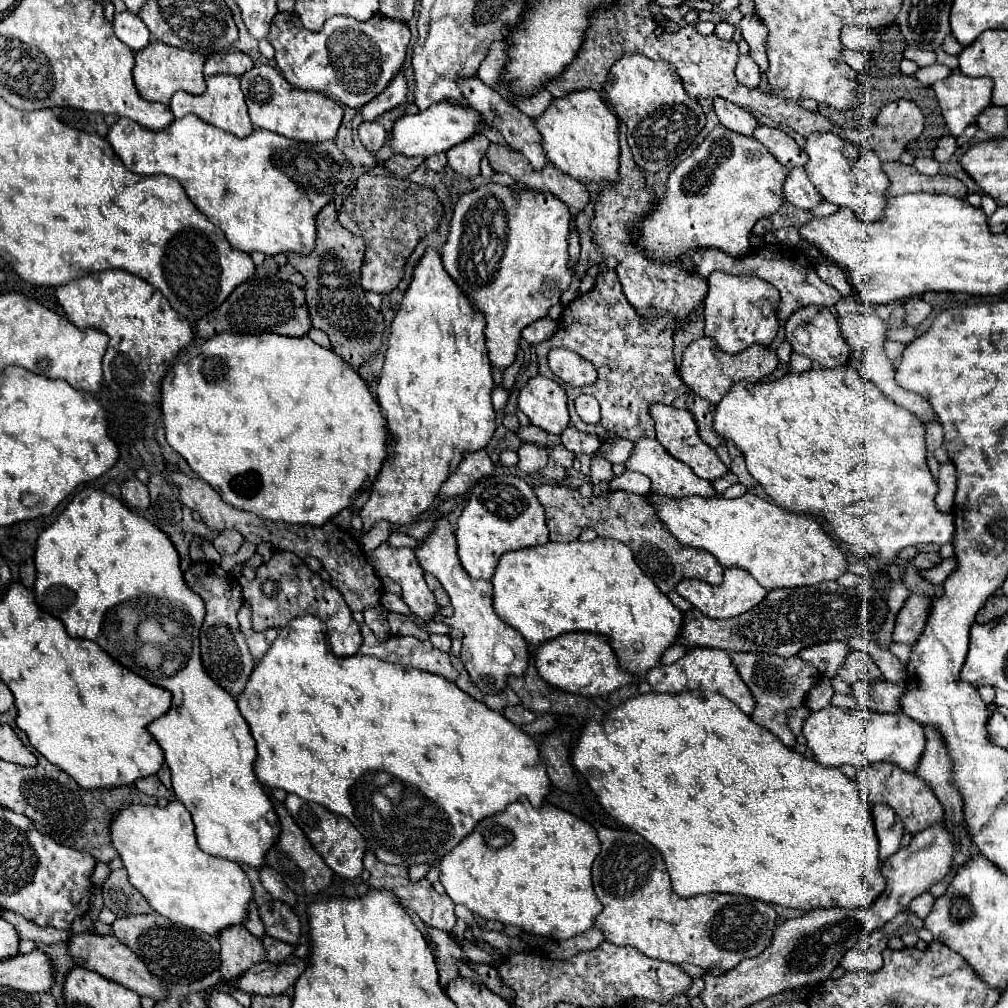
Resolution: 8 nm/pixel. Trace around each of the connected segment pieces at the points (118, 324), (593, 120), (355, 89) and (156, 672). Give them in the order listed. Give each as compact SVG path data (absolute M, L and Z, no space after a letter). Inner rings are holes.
M105 271L105 273L81 277L77 281L71 281L69 285L57 287L55 295L73 325L77 325L79 329L93 327L109 335L109 347L103 357L103 373L105 373L103 377L105 383L111 387L111 391L115 391L119 397L129 397L143 407L159 405L161 381L171 361L193 339L189 321L179 313L173 313L173 309L169 309L169 301L165 301L165 297L157 293L157 289L153 289L147 281L141 281L141 277L133 277L131 273L123 273L123 271Z
M581 91L581 93L569 93L569 97L555 99L553 105L535 119L537 131L543 137L543 149L549 157L549 161L561 169L565 175L569 175L575 181L589 181L597 183L599 187L615 185L619 181L619 119L609 109L609 105L601 99L599 91Z
M277 13L269 33L269 41L275 47L275 61L293 87L325 93L353 109L375 99L401 71L409 39L407 23L381 13L369 21L335 15L325 21L319 33L307 31L293 13Z
M87 487L77 493L57 521L39 535L35 567L35 603L45 613L61 619L71 637L95 641L113 659L119 659L121 665L173 693L169 713L153 721L149 731L165 751L173 791L193 817L199 847L213 857L225 857L239 865L265 867L265 855L279 839L281 825L273 801L255 777L253 765L257 751L247 721L241 717L235 699L213 685L213 681L205 677L205 669L201 669L197 637L205 617L205 605L201 597L189 593L171 539L145 517L121 505L119 499L101 489Z

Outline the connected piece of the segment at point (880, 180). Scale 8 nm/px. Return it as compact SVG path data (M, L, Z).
M817 131L805 139L805 153L809 155L805 171L825 201L837 207L849 207L861 221L881 219L887 201L885 191L889 187L889 179L881 171L881 161L873 151L861 149L859 145L837 137L835 133Z

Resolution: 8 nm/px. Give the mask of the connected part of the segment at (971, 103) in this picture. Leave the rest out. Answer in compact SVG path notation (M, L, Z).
M953 69L951 75L947 79L941 79L933 85L933 91L937 87L937 101L939 101L939 107L941 107L941 113L945 117L945 123L951 131L951 135L959 137L967 125L971 125L977 115L981 113L981 109L989 107L991 105L991 89L993 89L993 81L989 77L967 77L963 75L959 69Z

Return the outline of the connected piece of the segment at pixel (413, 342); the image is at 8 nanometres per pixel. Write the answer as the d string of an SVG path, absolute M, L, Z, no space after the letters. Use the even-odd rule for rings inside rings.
M429 249L415 267L413 281L403 295L401 309L391 325L385 365L377 383L377 399L391 429L391 455L371 487L369 501L359 511L363 527L354 533L356 538L361 538L383 519L395 527L415 523L419 515L435 503L441 485L447 481L449 473L457 469L463 455L469 451L481 451L491 441L495 431L495 411L491 405L493 379L483 329L485 321L469 309L469 301L461 297L461 291L453 285L449 273L445 273L439 253Z

